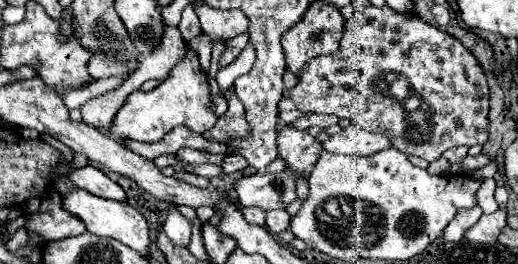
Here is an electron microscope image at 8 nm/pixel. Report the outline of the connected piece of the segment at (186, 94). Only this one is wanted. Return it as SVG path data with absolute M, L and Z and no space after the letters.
M188 49L186 57L172 69L168 79L164 79L156 89L148 93L144 91L130 93L126 103L116 113L112 129L98 129L98 131L114 139L136 139L144 143L160 141L168 131L172 131L178 125L186 125L196 133L206 133L216 123L216 115L214 111L208 109L208 103L210 103L210 89L206 75L200 73L200 61L196 53Z

